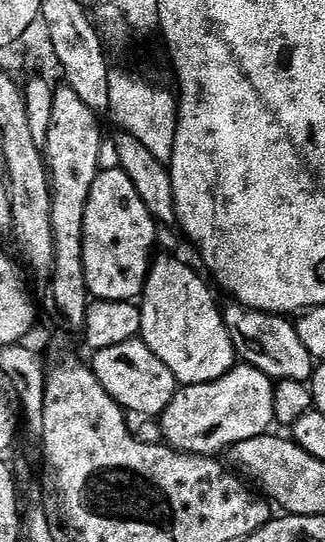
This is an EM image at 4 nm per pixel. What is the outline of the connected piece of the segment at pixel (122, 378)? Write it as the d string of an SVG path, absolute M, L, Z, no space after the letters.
M134 339L119 343L119 347L98 349L92 356L93 374L99 379L107 395L111 395L111 399L115 399L130 414L142 413L145 417L157 419L173 402L179 383L175 375L171 375L167 363L163 363L163 359L159 359L159 355L155 355L155 351L151 351L151 347L147 347L144 341Z

